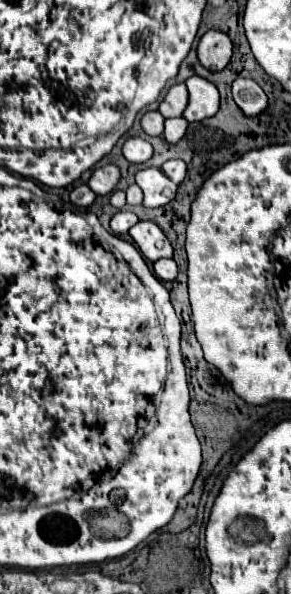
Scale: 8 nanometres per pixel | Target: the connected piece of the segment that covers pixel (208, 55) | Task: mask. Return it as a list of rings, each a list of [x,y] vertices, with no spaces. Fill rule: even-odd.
[[[209,30],[201,36],[197,44],[197,58],[201,66],[205,66],[211,72],[223,70],[233,54],[233,44],[227,34],[219,30]]]

